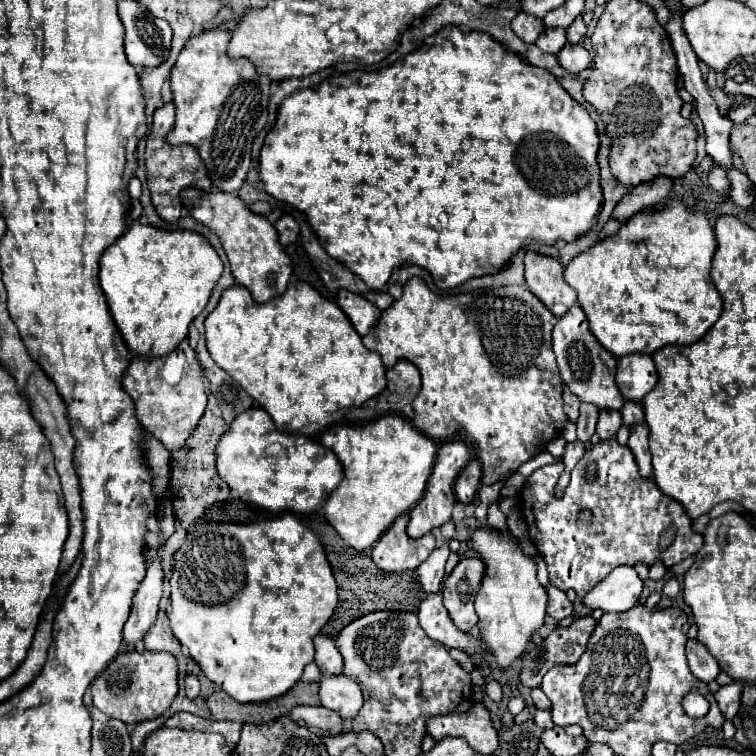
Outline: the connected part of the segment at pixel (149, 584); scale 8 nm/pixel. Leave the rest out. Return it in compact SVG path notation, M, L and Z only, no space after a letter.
M147 547L143 551L143 557L147 559L147 573L133 597L131 613L123 627L123 637L125 637L127 649L133 649L135 643L141 641L143 635L147 633L147 629L153 625L153 621L157 617L157 605L159 605L159 599L163 593L163 571L161 571L157 549Z

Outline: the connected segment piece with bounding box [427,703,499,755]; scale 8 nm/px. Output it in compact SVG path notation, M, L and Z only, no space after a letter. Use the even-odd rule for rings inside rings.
M483 703L473 705L467 713L449 713L427 719L427 733L441 741L443 737L463 737L477 753L493 755L497 749L497 731Z

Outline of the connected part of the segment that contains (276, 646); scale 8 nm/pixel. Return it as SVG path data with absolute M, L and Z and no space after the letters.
M229 497L225 501L219 501L205 509L205 513L187 529L187 537L173 555L173 575L171 575L171 607L167 609L169 617L169 629L175 635L179 643L185 643L191 651L193 661L201 667L205 677L213 683L217 683L227 695L235 697L239 703L255 703L255 701L269 701L283 693L287 693L301 677L307 663L313 661L313 637L319 633L319 629L329 621L337 607L337 585L329 567L329 561L325 557L323 545L315 537L315 533L299 523L291 513L277 515L275 519L251 519L247 517L247 511L241 509L241 499Z

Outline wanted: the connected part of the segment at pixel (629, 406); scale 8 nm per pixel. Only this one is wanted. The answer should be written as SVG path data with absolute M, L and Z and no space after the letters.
M625 401L625 407L621 409L621 415L623 415L623 423L627 427L631 425L637 425L637 423L643 423L645 421L645 413L643 413L643 405L637 403L637 401Z

